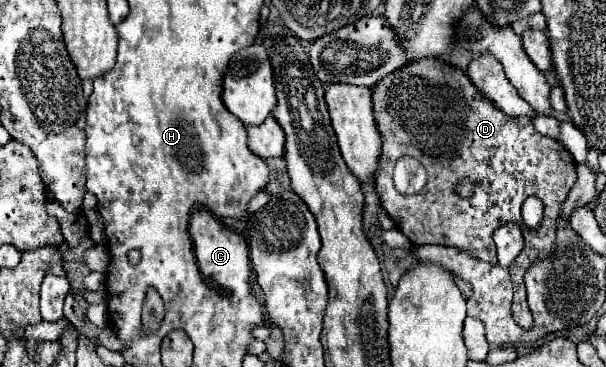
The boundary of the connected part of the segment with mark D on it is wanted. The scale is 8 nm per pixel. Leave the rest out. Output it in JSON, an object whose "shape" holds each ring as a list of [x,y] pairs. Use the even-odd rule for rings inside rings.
{"shape":[[[422,58],[414,60],[412,64],[406,64],[388,76],[380,78],[372,88],[372,104],[374,104],[374,120],[382,138],[382,154],[378,158],[378,170],[374,174],[374,186],[380,196],[382,208],[388,212],[388,216],[394,220],[396,228],[414,244],[442,244],[452,246],[458,250],[468,252],[472,258],[484,260],[494,264],[496,262],[496,246],[492,240],[492,234],[496,228],[514,222],[522,228],[524,234],[524,250],[518,254],[518,258],[510,266],[512,284],[514,284],[514,302],[512,302],[512,316],[514,322],[522,328],[532,326],[532,314],[526,302],[526,286],[524,286],[524,274],[528,266],[536,260],[542,260],[552,254],[556,246],[556,220],[560,204],[564,202],[566,194],[576,182],[576,162],[570,158],[570,152],[554,138],[542,136],[534,132],[532,120],[520,120],[502,114],[480,90],[470,82],[466,72],[460,68],[440,60],[440,58]],[[412,156],[428,172],[428,182],[422,188],[422,192],[414,196],[404,196],[394,188],[392,182],[392,170],[396,160]],[[464,178],[470,180],[474,192],[468,198],[462,198],[456,192],[456,184]],[[528,196],[536,196],[544,202],[544,220],[538,230],[528,230],[520,216],[520,206]]]}

